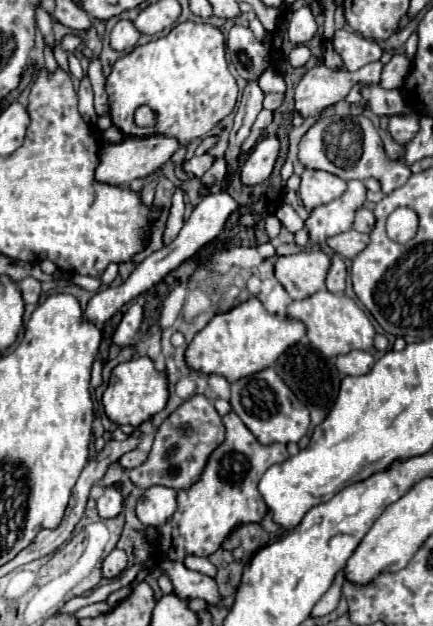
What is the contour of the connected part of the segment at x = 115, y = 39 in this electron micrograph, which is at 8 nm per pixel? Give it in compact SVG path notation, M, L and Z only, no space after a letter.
M120 20L110 32L110 46L118 52L132 50L140 38L140 32L130 20Z

